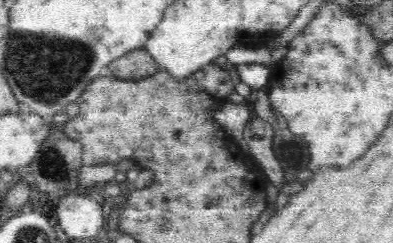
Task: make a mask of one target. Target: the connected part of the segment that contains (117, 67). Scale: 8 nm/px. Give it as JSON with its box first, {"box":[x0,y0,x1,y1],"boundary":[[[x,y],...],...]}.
{"box":[107,49,159,81],"boundary":[[[145,49],[129,52],[127,56],[113,61],[107,68],[108,74],[125,81],[141,80],[159,71],[157,62],[151,58],[151,53],[145,52]]]}

